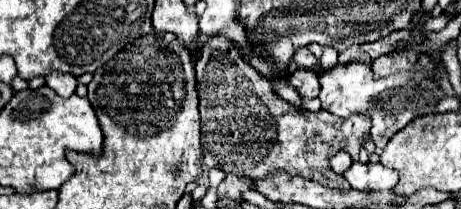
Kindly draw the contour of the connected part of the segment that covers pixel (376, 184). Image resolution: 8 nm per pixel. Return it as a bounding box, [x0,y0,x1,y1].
[344,162,398,190]

